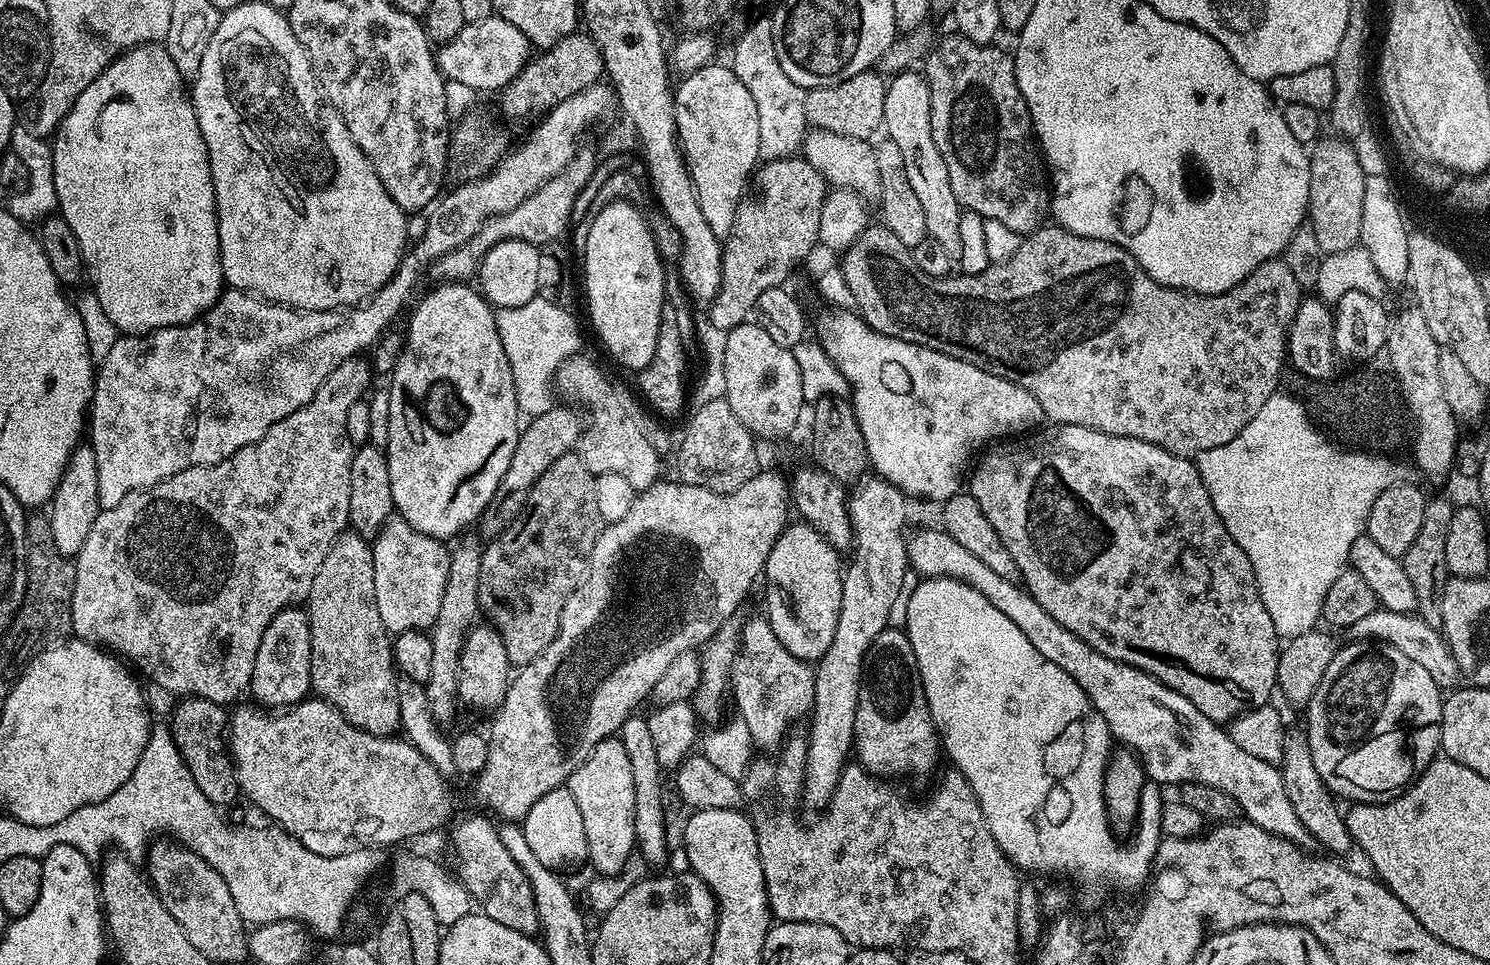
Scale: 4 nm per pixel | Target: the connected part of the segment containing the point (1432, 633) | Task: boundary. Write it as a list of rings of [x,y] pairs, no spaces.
[[[1377,607],[1374,614],[1366,614],[1366,618],[1354,622],[1350,636],[1356,642],[1379,642],[1402,650],[1402,654],[1407,654],[1411,660],[1420,663],[1441,689],[1452,690],[1461,683],[1460,667],[1448,648],[1448,643],[1444,641],[1441,629],[1419,614],[1395,612],[1389,608]]]

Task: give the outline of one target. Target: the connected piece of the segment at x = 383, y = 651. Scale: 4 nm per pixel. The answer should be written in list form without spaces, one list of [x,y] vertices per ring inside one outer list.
[[[355,530],[340,533],[330,546],[318,574],[314,574],[314,586],[306,601],[310,622],[312,657],[310,674],[315,695],[336,707],[354,726],[372,735],[389,736],[401,731],[398,700],[398,669],[392,658],[393,637],[378,614],[378,598],[374,598],[374,562],[372,545]]]

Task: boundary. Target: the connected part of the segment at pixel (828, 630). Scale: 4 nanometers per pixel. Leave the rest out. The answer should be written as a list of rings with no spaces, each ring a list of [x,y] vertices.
[[[805,522],[789,523],[776,540],[764,563],[762,580],[766,615],[778,642],[794,658],[820,661],[834,639],[842,603],[841,553],[824,540],[819,531]]]

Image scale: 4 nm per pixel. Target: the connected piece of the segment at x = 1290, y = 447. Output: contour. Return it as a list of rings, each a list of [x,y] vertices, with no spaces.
[[[1277,394],[1270,397],[1266,406],[1262,406],[1262,410],[1258,410],[1258,414],[1254,414],[1254,418],[1238,434],[1238,438],[1226,442],[1226,446],[1214,446],[1214,450],[1206,450],[1201,456],[1195,457],[1194,463],[1214,502],[1214,510],[1218,510],[1226,530],[1230,530],[1234,542],[1238,542],[1238,546],[1246,550],[1246,558],[1250,558],[1250,566],[1254,566],[1254,574],[1258,582],[1258,590],[1262,594],[1262,602],[1266,606],[1266,614],[1270,614],[1270,622],[1274,622],[1276,635],[1281,638],[1306,634],[1321,623],[1320,611],[1324,605],[1326,592],[1330,590],[1330,586],[1334,586],[1334,578],[1338,578],[1338,574],[1342,574],[1344,569],[1349,567],[1348,555],[1352,544],[1359,536],[1365,535],[1368,515],[1378,494],[1382,494],[1395,484],[1416,484],[1421,479],[1420,469],[1408,462],[1405,462],[1401,468],[1396,468],[1396,462],[1389,462],[1389,460],[1368,460],[1368,456],[1340,456],[1340,452],[1332,452],[1332,448],[1328,448],[1328,444],[1324,444],[1324,440],[1320,440],[1320,436],[1312,432],[1312,428],[1308,428],[1308,420],[1304,420],[1304,412],[1296,408],[1291,394],[1284,394],[1284,396]]]

